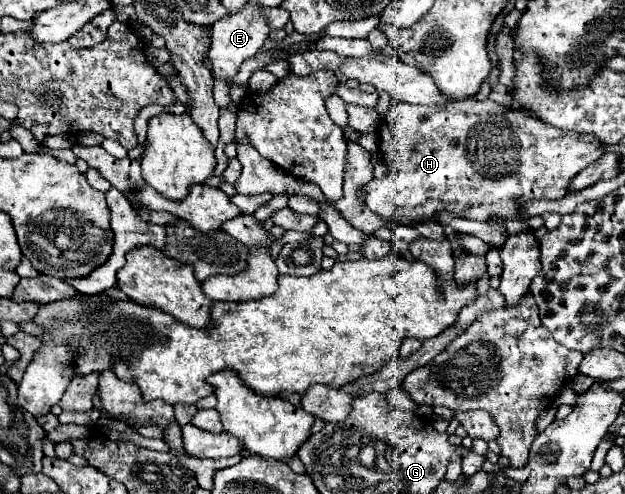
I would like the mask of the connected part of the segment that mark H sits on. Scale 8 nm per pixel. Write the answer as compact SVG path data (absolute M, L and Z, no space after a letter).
M463 99L443 107L391 103L379 125L379 151L383 153L387 173L367 183L365 203L381 219L399 213L405 223L413 219L433 219L441 209L481 223L497 215L509 221L517 217L519 207L529 199L565 197L571 179L605 153L603 143L595 135L547 127L547 123L523 111L509 109L491 99Z

